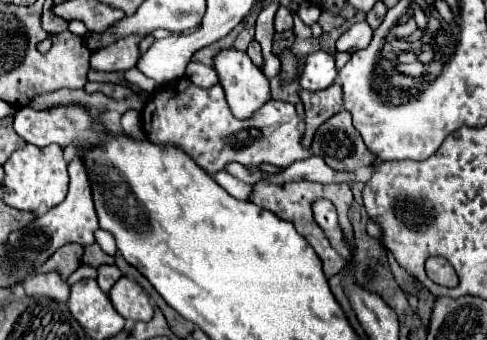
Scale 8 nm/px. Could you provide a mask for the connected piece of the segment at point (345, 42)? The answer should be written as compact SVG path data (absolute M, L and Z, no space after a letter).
M359 22L359 24L353 24L339 40L337 40L337 50L339 52L355 52L359 48L365 48L369 46L373 38L373 30L367 22Z

